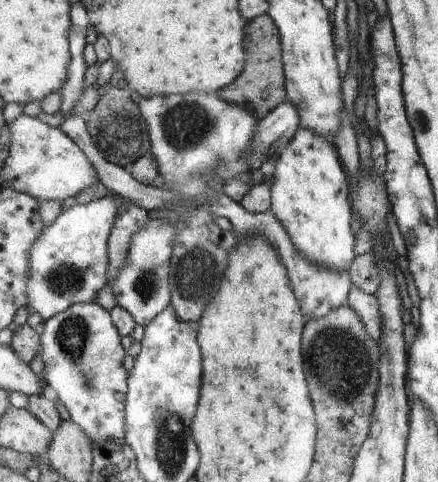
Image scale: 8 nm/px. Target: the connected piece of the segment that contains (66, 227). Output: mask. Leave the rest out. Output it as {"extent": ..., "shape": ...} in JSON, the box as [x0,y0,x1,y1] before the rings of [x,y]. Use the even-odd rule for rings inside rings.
{"extent":[28,194,128,321],"shape":[[[109,194],[97,201],[87,204],[76,204],[62,213],[62,216],[52,224],[45,226],[40,240],[32,249],[32,264],[30,264],[30,282],[28,282],[28,300],[30,306],[39,312],[43,320],[49,321],[61,312],[72,308],[76,303],[98,302],[102,290],[111,289],[108,284],[110,274],[110,240],[115,230],[120,212],[126,208],[128,198]]]}

